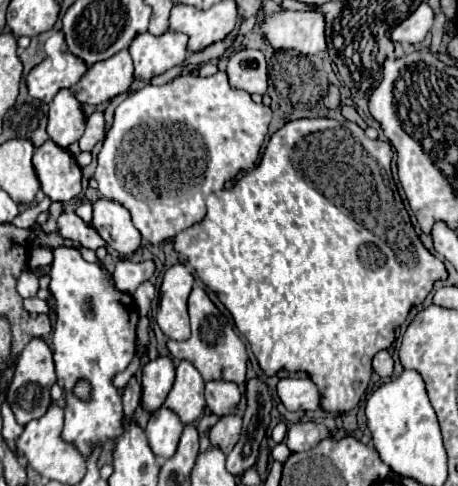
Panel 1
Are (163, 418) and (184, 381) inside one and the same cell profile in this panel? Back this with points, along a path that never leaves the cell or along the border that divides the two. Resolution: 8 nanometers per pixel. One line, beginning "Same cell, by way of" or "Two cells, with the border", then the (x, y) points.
Two cells, with the border (164, 405), (167, 406), (167, 408), (173, 410), (173, 412), (175, 412), (175, 414), (179, 416), (181, 422), (184, 425)

